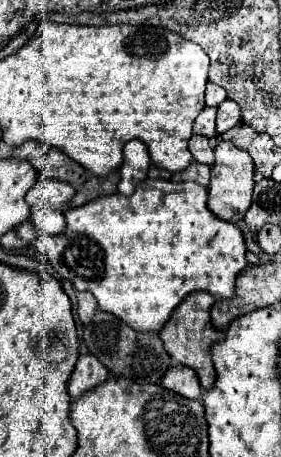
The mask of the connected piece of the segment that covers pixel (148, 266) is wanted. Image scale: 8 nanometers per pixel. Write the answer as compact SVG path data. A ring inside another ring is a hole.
M147 178L135 186L129 198L123 194L103 196L79 208L65 210L65 218L65 232L57 236L41 234L33 240L35 248L49 258L61 278L71 280L77 290L89 290L101 310L115 314L137 332L159 332L173 308L195 290L209 292L215 298L233 298L235 278L247 266L247 248L241 230L209 212L207 188L197 182Z

